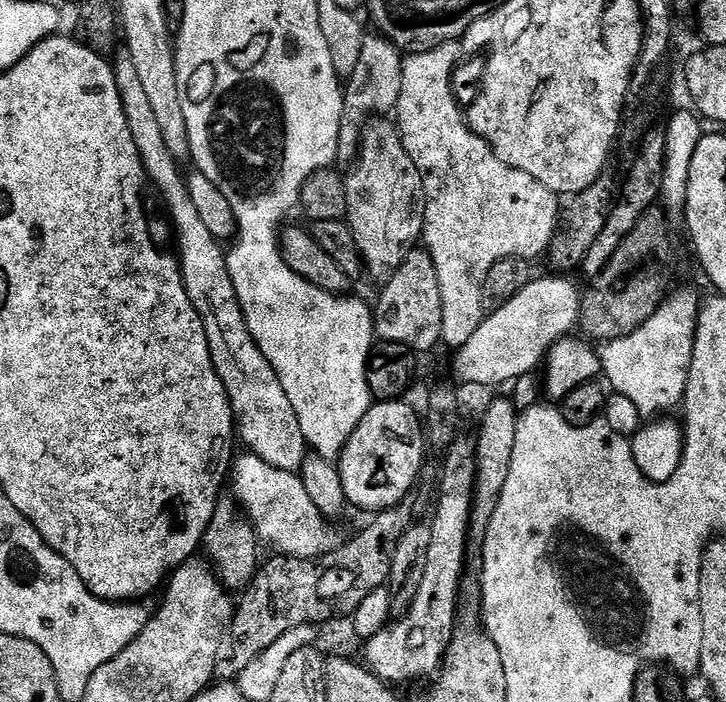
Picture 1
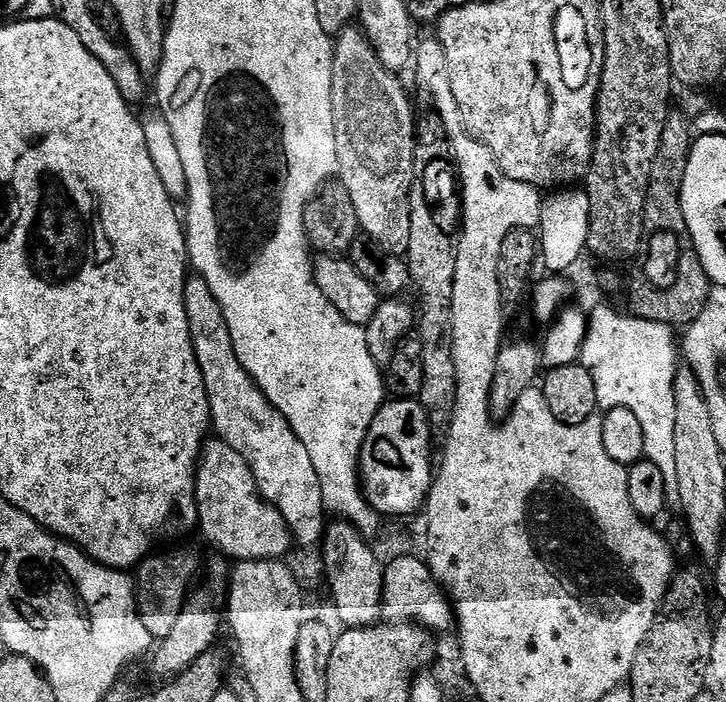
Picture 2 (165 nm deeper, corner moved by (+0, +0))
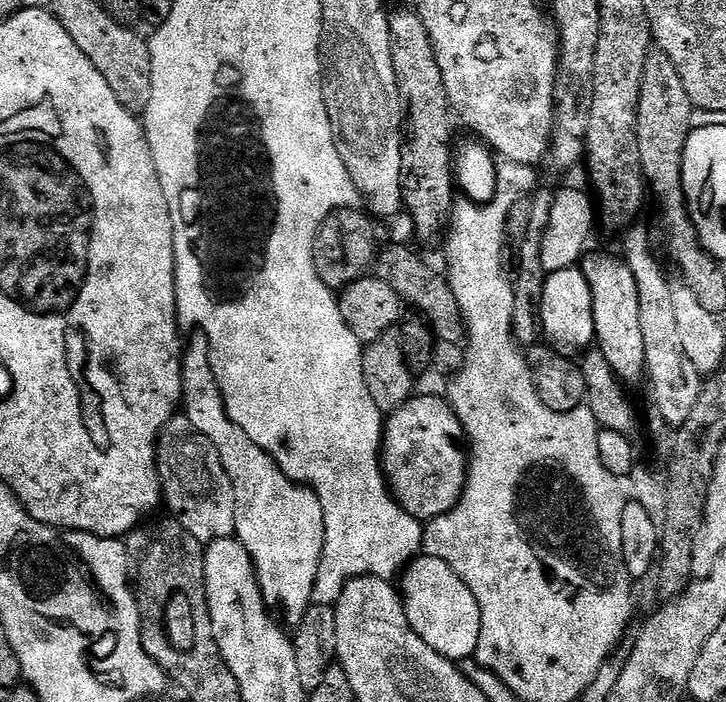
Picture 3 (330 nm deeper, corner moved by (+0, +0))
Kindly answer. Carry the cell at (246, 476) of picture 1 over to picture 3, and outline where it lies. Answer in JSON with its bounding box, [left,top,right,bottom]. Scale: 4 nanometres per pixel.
[158,431,238,542]

